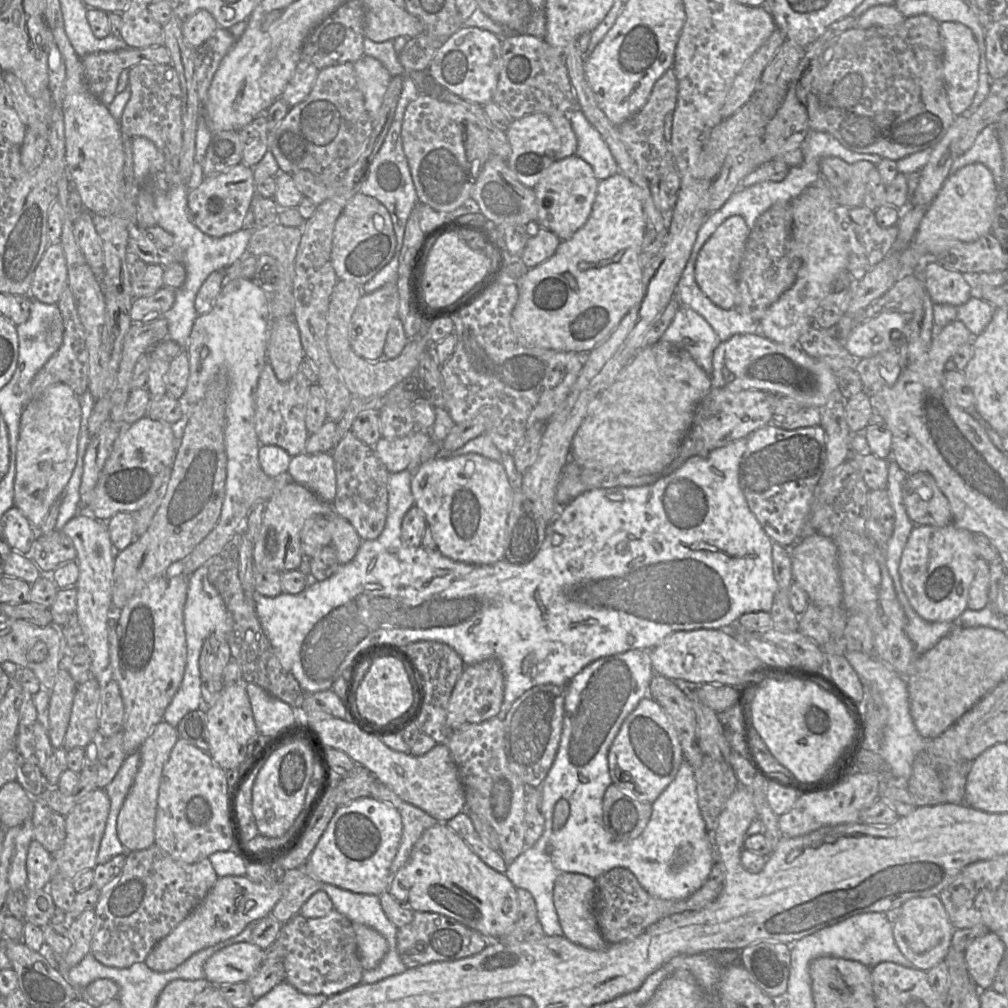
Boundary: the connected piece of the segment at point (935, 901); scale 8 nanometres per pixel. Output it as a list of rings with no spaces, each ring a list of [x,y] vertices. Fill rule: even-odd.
[[[939,896],[911,898],[901,907],[901,915],[893,925],[896,945],[915,969],[927,972],[945,960],[955,929]]]

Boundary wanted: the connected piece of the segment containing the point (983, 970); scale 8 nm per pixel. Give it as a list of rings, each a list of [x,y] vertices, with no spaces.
[[[992,932],[976,938],[968,945],[964,957],[969,975],[979,991],[992,987],[1006,951],[999,935]]]

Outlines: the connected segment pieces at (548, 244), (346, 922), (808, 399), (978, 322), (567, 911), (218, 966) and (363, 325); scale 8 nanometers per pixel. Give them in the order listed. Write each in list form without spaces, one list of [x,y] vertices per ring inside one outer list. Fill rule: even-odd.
[[[538,227],[537,234],[529,237],[520,257],[529,269],[534,268],[552,257],[561,242],[552,231]]]
[[[335,909],[321,918],[297,914],[283,923],[280,931],[285,932],[285,981],[299,992],[331,997],[361,983],[364,970],[352,922]]]
[[[760,332],[736,334],[721,341],[714,350],[712,365],[712,387],[730,391],[760,390],[792,398],[802,407],[820,408],[838,389],[835,373],[826,363],[811,357],[798,345],[776,343]]]
[[[975,293],[963,305],[956,307],[957,320],[975,337],[981,334],[992,319],[995,307]]]
[[[562,873],[555,880],[553,900],[564,936],[590,950],[602,950],[609,945],[603,938],[595,916],[596,882],[580,873]]]
[[[251,942],[228,946],[212,955],[204,965],[210,986],[247,982],[261,967],[264,950]]]
[[[396,281],[385,284],[372,293],[363,293],[350,322],[350,343],[353,351],[368,361],[378,361],[384,355],[384,346],[390,326],[397,316],[399,294]]]

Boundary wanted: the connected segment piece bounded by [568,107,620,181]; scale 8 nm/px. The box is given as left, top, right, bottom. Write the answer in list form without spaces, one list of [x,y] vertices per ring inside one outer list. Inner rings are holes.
[[[576,107],[568,118],[577,139],[575,155],[592,167],[596,178],[601,181],[620,172],[607,144],[584,114]]]

